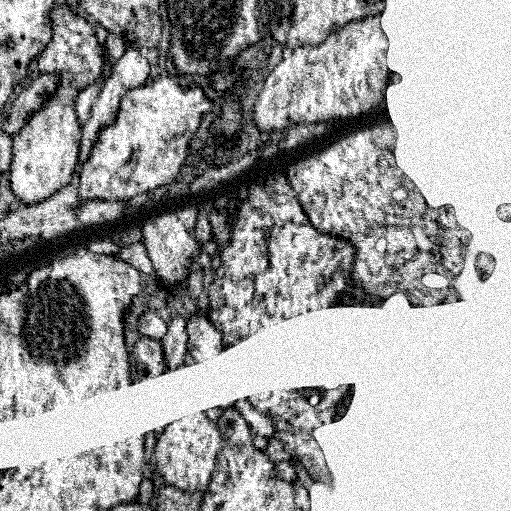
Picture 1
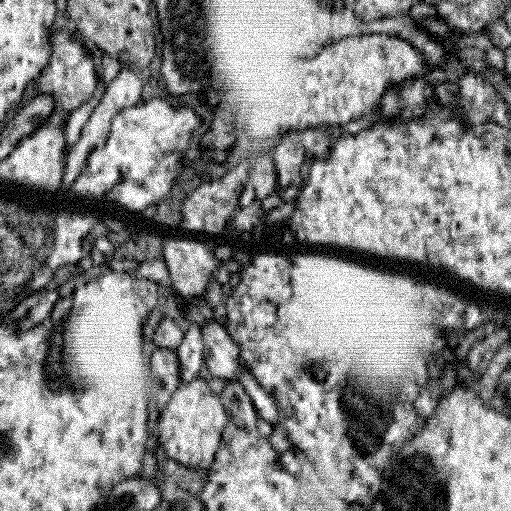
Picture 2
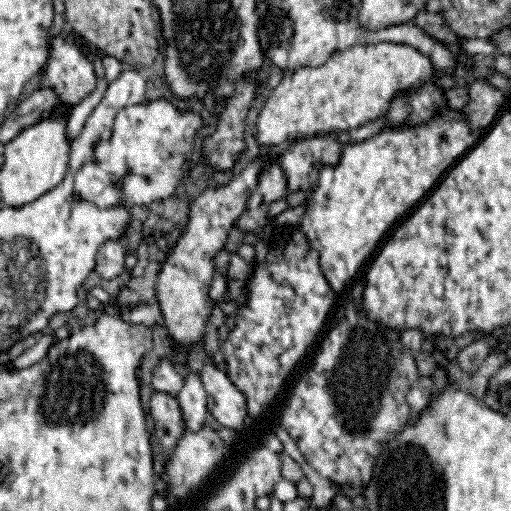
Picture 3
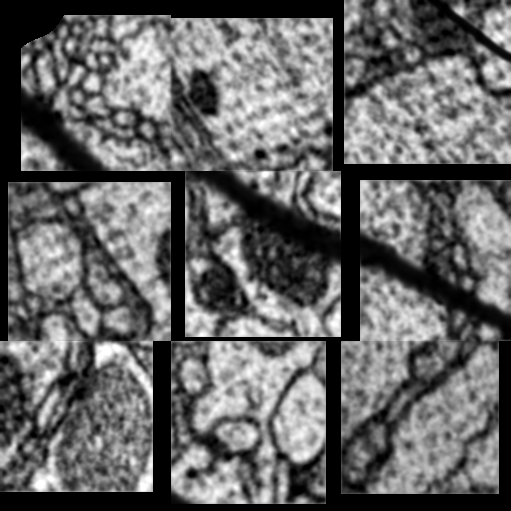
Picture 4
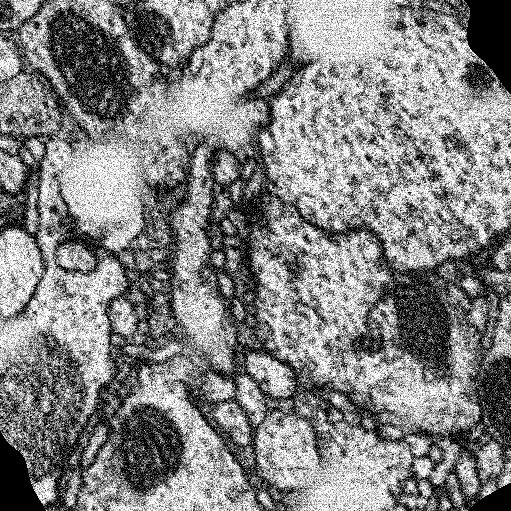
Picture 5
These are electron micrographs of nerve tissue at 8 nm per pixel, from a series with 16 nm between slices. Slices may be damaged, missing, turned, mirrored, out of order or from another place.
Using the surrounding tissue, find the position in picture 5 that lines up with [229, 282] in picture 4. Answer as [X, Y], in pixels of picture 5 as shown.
[139, 36]

